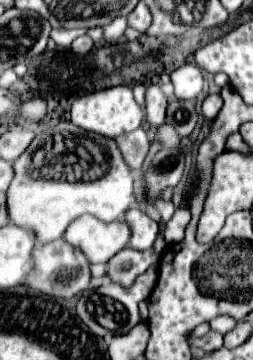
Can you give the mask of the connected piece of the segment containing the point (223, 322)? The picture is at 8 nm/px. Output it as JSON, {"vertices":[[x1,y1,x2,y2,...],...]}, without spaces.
{"vertices":[[216,317,216,319,210,323,210,327,212,327,214,331,226,335,228,331,232,331,232,327,236,327,236,321,230,319,230,317]]}

